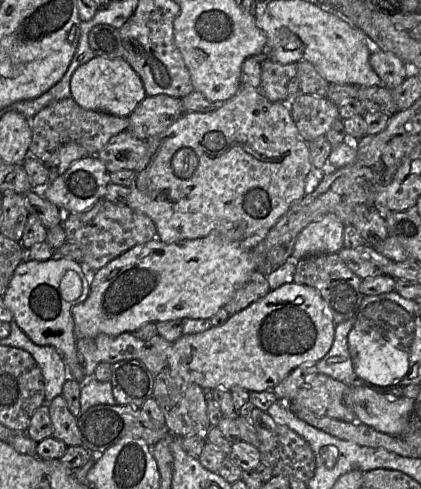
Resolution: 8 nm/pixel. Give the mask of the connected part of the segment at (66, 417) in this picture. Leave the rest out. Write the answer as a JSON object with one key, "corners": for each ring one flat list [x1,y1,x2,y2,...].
{"corners":[[62,396,55,397,46,404,53,426,52,438,69,446,81,446,81,435,77,425,77,417,68,409]]}

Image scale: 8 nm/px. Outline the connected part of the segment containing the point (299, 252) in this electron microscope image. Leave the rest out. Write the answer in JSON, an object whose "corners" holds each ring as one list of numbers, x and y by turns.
{"corners":[[327,214,309,223,298,235,290,259,296,261,309,255,322,253,338,253,343,249,343,232,345,225,334,214]]}

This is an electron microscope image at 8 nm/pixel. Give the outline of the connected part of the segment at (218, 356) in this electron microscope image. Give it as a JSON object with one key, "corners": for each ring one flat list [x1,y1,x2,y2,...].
{"corners":[[294,282,286,283,230,315,221,326,197,334,182,335,170,348,167,368,204,390,273,390,292,370,305,363,317,363,328,353,333,344,335,327,330,309,314,288]]}

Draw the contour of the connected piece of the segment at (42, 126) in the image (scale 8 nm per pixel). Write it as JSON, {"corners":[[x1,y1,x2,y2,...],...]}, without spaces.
{"corners":[[72,98,55,101,27,120,31,130,29,156,34,156,43,163,47,162,60,146,70,142,82,146,87,155,96,155,113,136,129,128,127,117,84,109]]}

